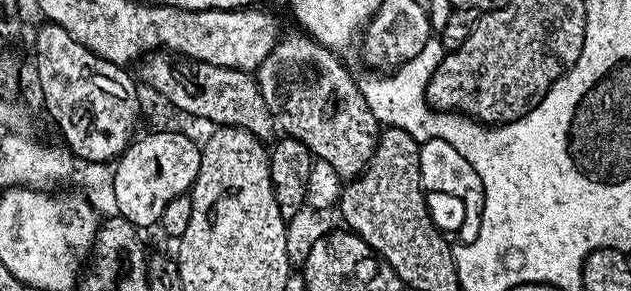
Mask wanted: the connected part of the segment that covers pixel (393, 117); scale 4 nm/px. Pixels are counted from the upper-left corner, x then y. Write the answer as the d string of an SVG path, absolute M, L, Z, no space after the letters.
M430 41L423 45L423 49L411 61L407 61L392 73L369 73L364 80L360 80L359 86L371 113L375 113L378 124L391 127L408 128L409 123L417 123L429 115L429 109L425 105L425 90L434 82L433 74L437 66L447 59L445 46L439 41Z

